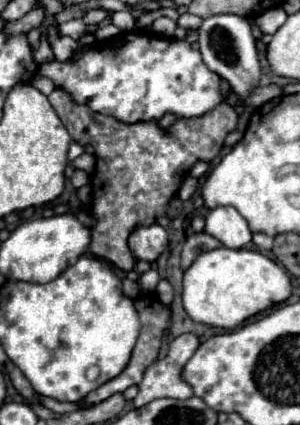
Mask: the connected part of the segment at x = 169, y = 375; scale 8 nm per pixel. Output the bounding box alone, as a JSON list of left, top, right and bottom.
[134,334,200,408]

